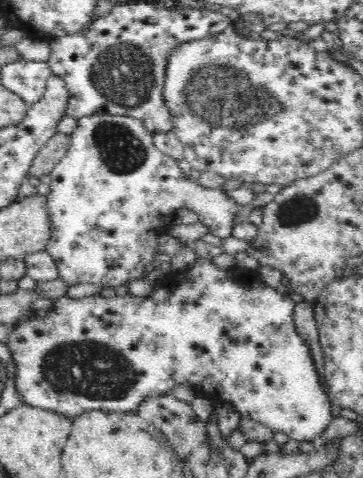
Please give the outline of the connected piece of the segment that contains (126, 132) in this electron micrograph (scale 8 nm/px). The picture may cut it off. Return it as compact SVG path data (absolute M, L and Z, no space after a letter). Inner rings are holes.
M91 114L76 120L76 126L68 136L70 137L70 145L65 157L60 159L55 168L49 173L50 192L48 195L43 196L42 206L48 219L48 240L44 250L55 260L59 268L59 277L69 283L69 285L85 282L103 282L103 287L112 286L115 288L123 283L128 284L132 280L143 277L145 264L153 258L153 254L157 251L158 237L167 233L165 219L169 219L173 215L173 209L181 209L181 207L190 209L197 215L198 222L204 229L213 235L217 235L220 238L233 236L233 230L235 225L237 225L237 221L239 221L239 215L243 213L243 206L232 197L229 197L222 189L203 187L199 182L191 180L178 165L178 160L165 155L154 146L152 142L153 134L149 133L139 120L123 115Z

